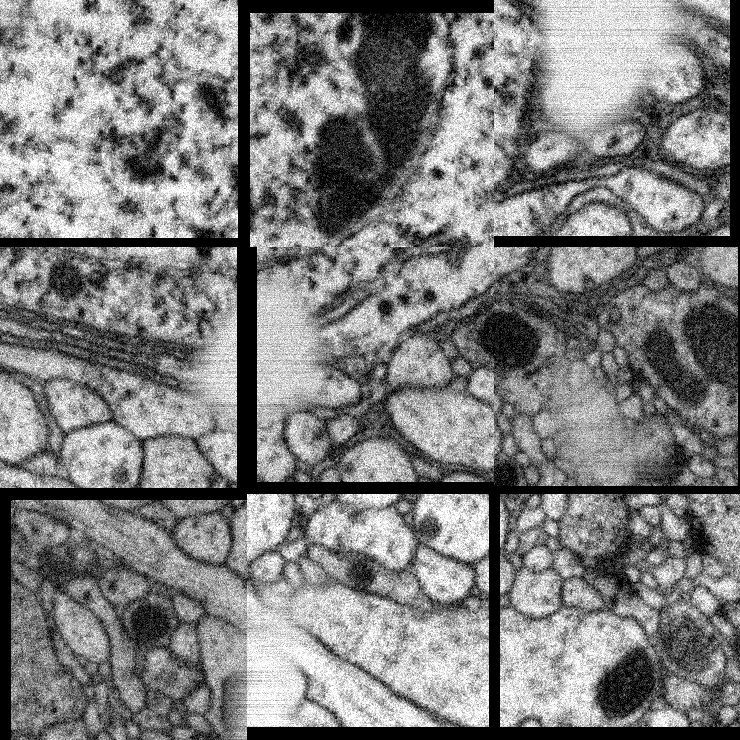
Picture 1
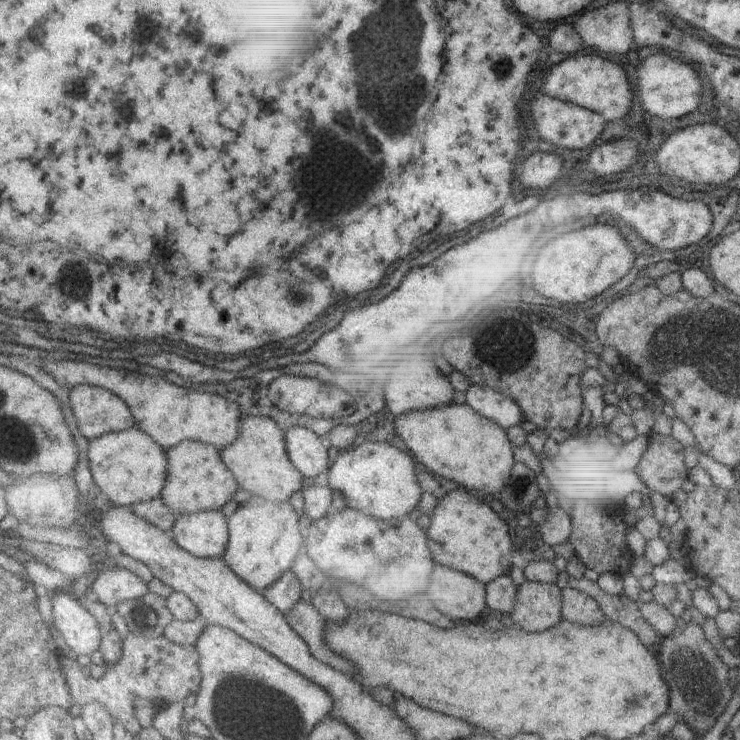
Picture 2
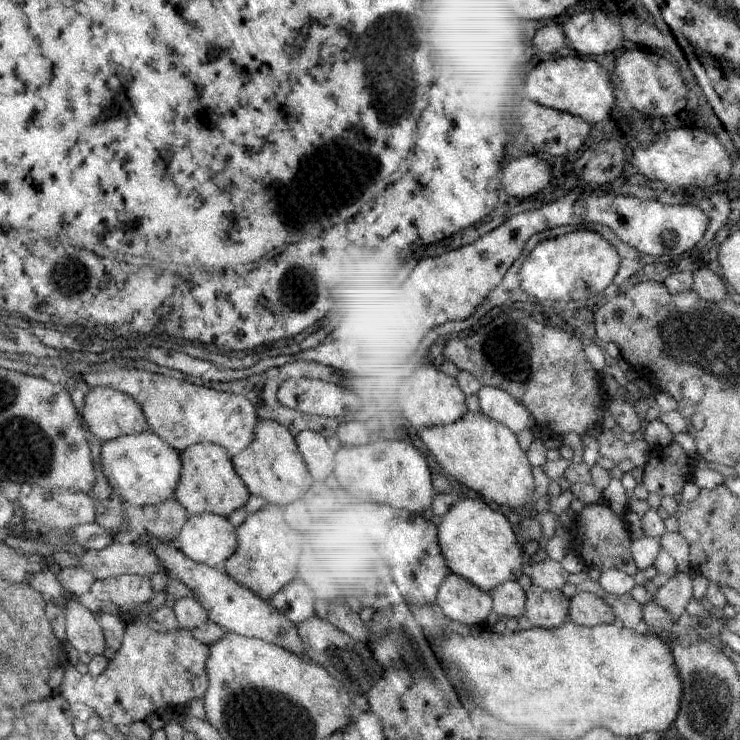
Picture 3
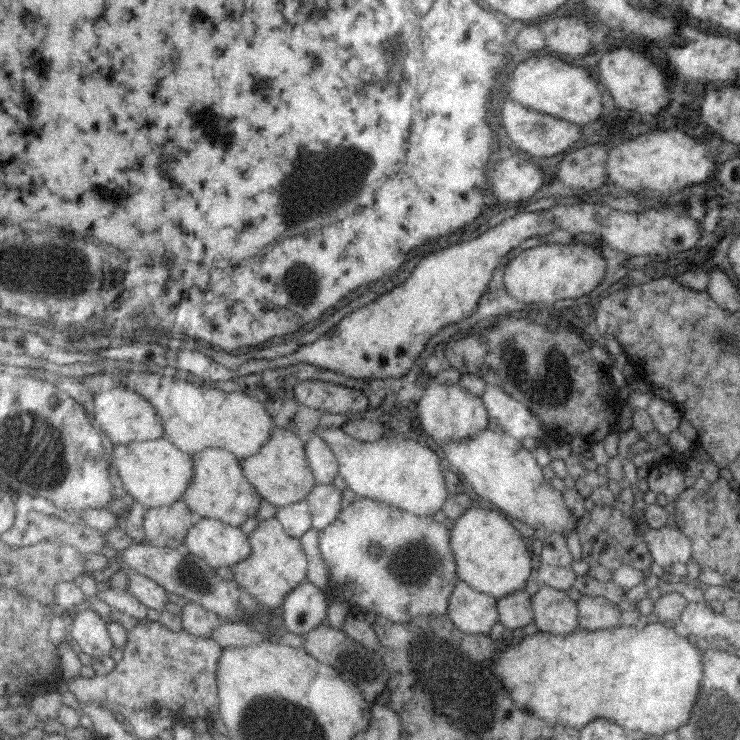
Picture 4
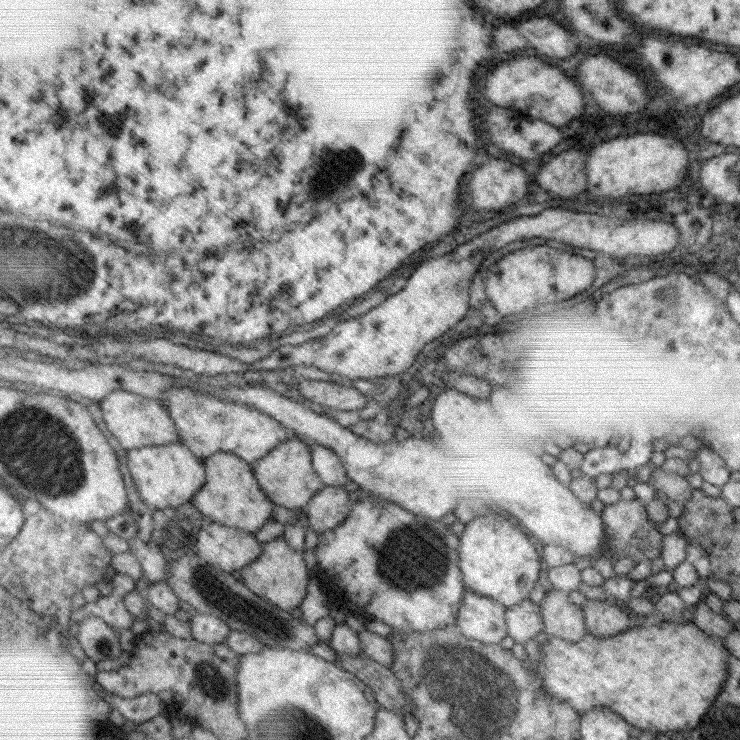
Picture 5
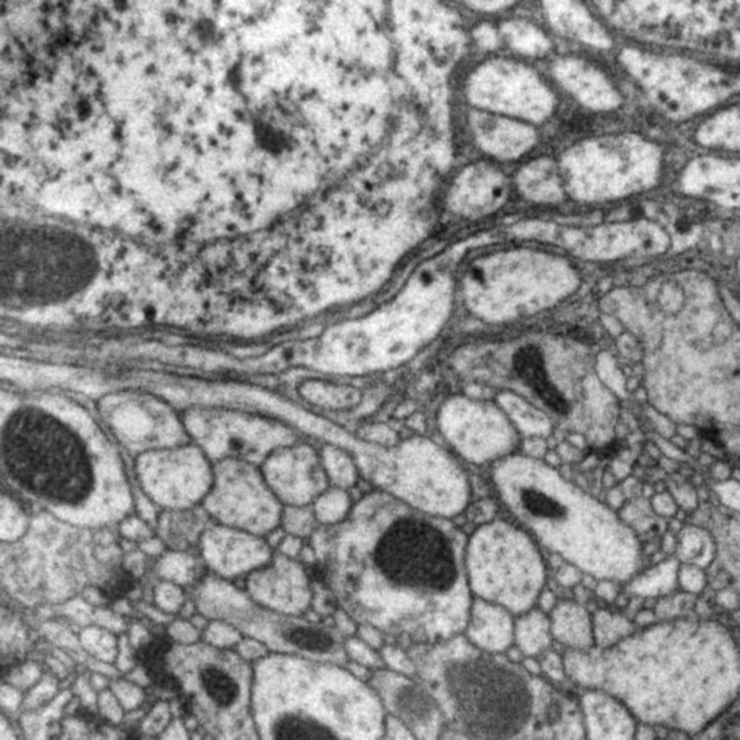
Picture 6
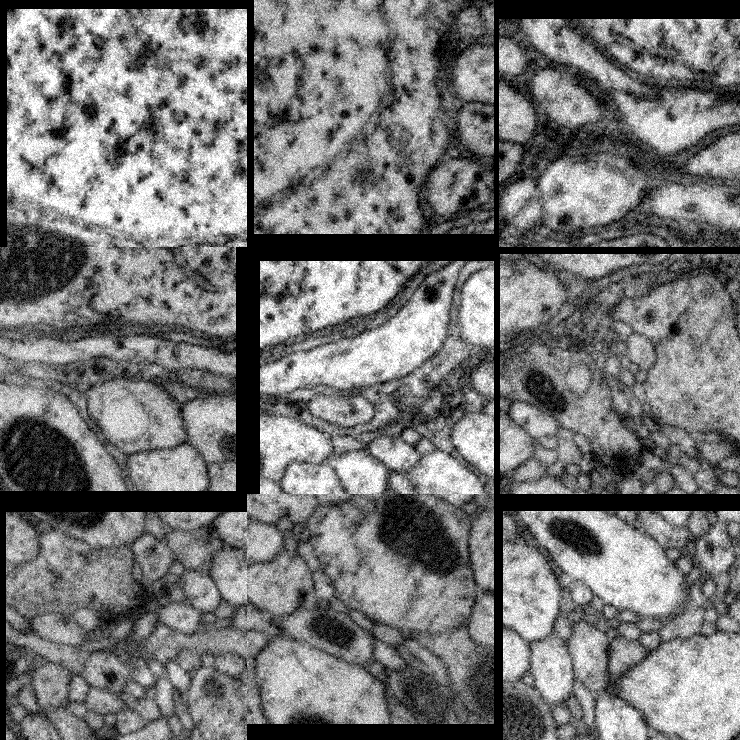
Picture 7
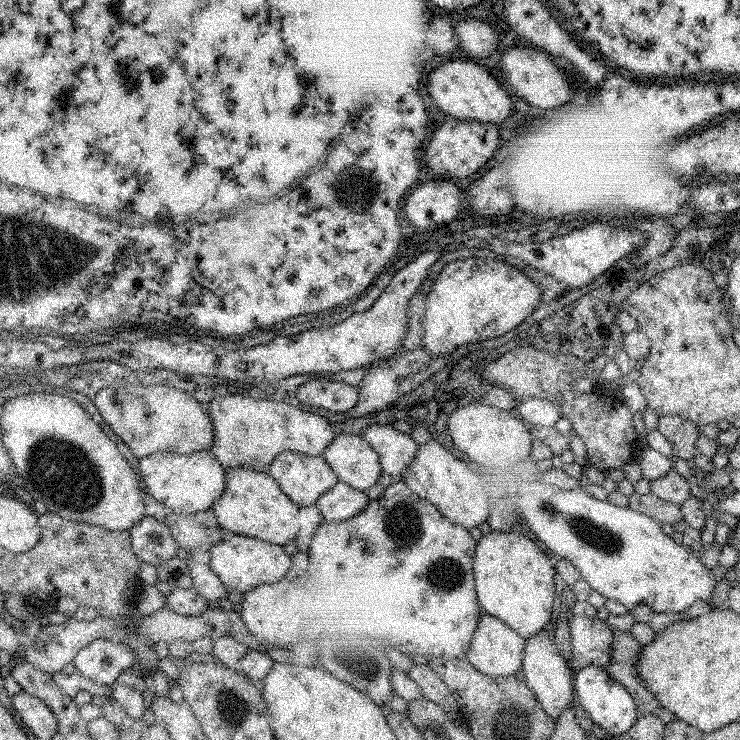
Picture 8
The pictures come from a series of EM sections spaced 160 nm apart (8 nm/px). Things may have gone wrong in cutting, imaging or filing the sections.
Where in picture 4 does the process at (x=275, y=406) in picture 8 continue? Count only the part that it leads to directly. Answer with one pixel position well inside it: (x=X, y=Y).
(x=192, y=417)

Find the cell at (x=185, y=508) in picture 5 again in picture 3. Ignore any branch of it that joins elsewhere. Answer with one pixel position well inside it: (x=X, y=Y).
(x=164, y=521)

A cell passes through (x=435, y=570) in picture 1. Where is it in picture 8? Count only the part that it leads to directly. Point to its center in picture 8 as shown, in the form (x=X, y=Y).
(x=495, y=650)

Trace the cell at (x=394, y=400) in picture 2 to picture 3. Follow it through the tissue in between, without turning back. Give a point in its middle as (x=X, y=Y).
(x=429, y=397)

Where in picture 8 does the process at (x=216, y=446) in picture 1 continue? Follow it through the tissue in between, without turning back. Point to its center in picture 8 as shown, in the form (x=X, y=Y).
(x=304, y=477)

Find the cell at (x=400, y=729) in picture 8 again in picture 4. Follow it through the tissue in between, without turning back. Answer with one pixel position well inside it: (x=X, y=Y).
(x=383, y=730)

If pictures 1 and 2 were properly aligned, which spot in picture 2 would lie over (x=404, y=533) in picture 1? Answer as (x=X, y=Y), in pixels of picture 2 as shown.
(x=408, y=547)

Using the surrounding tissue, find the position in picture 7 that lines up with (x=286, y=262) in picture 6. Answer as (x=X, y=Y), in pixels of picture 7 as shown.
(x=299, y=276)

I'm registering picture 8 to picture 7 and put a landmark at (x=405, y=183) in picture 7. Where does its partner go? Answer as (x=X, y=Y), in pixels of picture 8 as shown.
(x=399, y=196)

